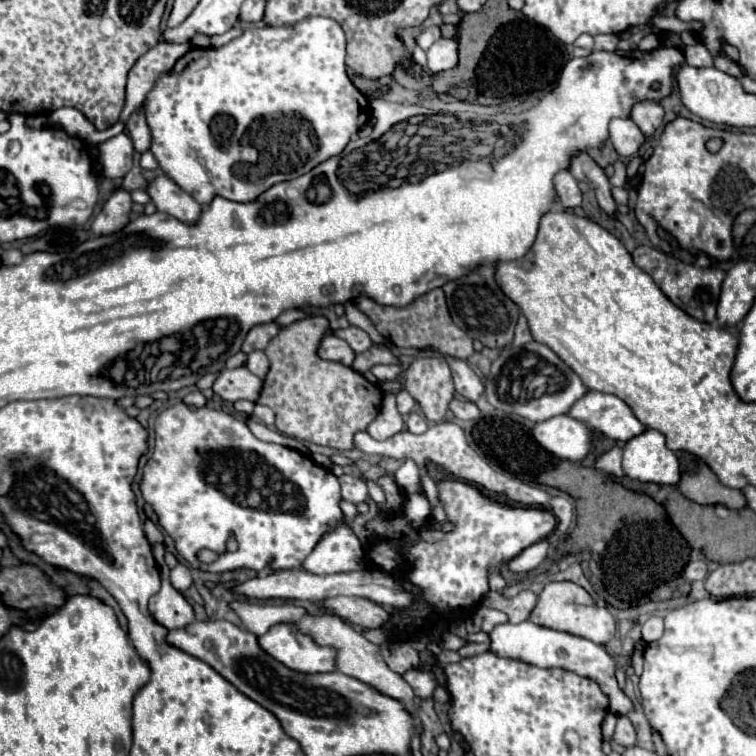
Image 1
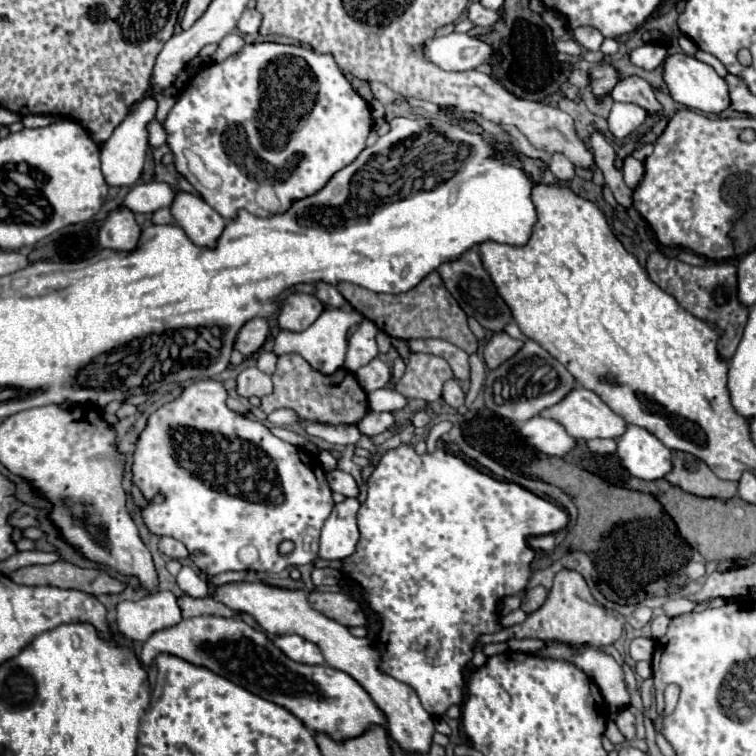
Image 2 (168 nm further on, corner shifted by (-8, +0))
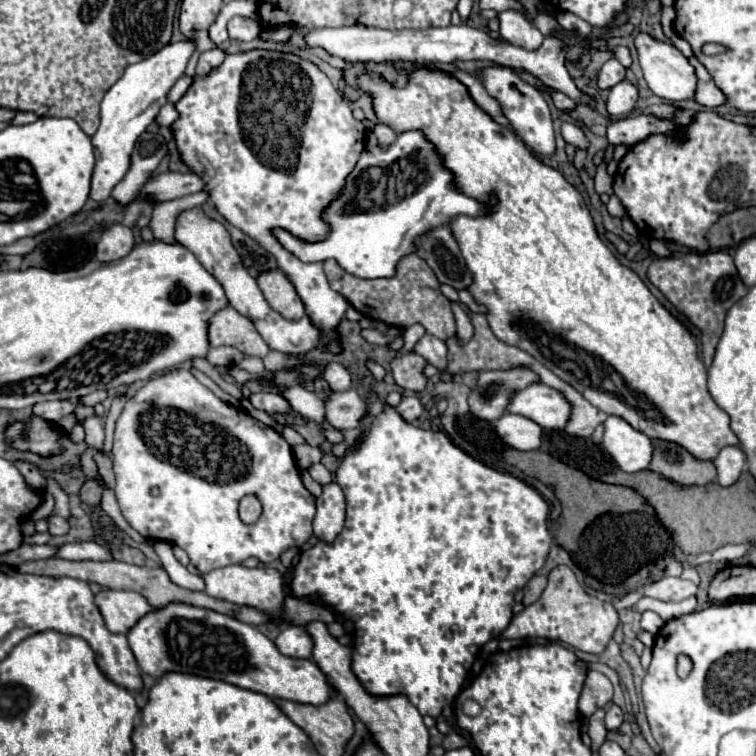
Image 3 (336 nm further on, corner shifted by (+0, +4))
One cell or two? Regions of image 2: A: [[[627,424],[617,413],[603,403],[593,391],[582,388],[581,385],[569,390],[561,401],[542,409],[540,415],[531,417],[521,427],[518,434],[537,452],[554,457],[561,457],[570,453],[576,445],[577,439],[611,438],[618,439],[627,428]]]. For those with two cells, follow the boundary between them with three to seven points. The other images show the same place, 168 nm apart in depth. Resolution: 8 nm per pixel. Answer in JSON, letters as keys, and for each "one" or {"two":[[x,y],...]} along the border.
{"A":{"two":[[539,415],[555,420],[575,440]]}}

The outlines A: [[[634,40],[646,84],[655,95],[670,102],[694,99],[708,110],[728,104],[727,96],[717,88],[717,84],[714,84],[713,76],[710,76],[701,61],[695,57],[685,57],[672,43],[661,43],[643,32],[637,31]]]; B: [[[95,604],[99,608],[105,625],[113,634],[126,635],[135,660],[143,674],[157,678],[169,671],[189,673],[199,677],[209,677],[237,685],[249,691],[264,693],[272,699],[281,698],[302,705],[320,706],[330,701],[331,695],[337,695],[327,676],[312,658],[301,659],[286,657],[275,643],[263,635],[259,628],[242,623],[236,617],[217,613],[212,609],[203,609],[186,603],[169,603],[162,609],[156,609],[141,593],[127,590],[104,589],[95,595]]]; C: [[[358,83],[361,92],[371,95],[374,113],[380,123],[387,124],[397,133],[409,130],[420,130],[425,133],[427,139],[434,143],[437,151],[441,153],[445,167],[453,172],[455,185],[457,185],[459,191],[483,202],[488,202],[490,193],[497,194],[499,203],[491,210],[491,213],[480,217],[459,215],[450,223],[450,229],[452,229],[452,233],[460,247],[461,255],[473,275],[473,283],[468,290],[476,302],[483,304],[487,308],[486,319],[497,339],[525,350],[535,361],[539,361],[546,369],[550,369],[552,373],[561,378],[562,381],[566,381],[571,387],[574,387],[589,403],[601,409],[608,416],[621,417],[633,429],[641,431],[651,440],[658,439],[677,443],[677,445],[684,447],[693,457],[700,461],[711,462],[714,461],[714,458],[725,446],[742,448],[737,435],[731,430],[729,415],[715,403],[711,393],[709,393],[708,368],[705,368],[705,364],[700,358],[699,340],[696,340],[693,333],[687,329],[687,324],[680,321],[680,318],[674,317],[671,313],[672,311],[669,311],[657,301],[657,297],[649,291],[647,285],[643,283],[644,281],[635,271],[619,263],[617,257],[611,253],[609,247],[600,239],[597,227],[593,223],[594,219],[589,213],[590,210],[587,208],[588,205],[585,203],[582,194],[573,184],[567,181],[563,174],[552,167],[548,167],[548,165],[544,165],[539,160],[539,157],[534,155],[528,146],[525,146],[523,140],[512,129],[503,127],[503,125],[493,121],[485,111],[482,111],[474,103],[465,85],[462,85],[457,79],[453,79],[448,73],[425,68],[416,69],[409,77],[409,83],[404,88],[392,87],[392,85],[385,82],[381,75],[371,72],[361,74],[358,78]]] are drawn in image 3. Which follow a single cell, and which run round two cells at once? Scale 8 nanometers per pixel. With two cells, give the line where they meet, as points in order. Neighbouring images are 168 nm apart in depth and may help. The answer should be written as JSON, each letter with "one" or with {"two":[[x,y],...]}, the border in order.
{"A":{"two":[[690,58],[689,61],[695,71],[697,80],[694,98]]},"B":{"two":[[155,610],[147,612],[125,634]]},"C":"one"}

